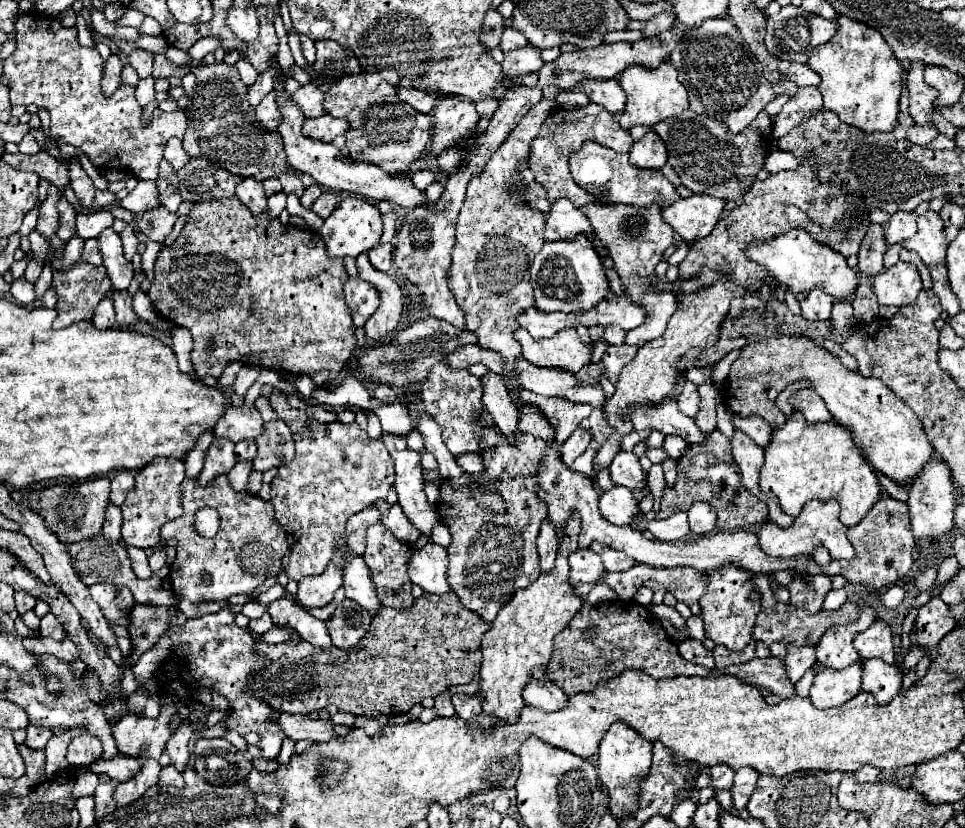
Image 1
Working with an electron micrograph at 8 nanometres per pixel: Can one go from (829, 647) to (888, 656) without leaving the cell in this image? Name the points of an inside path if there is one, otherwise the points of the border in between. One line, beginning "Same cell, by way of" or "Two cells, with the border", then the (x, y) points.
Two cells, with the border (861, 659), (861, 656), (854, 648), (854, 640), (858, 634), (865, 632), (877, 619)

